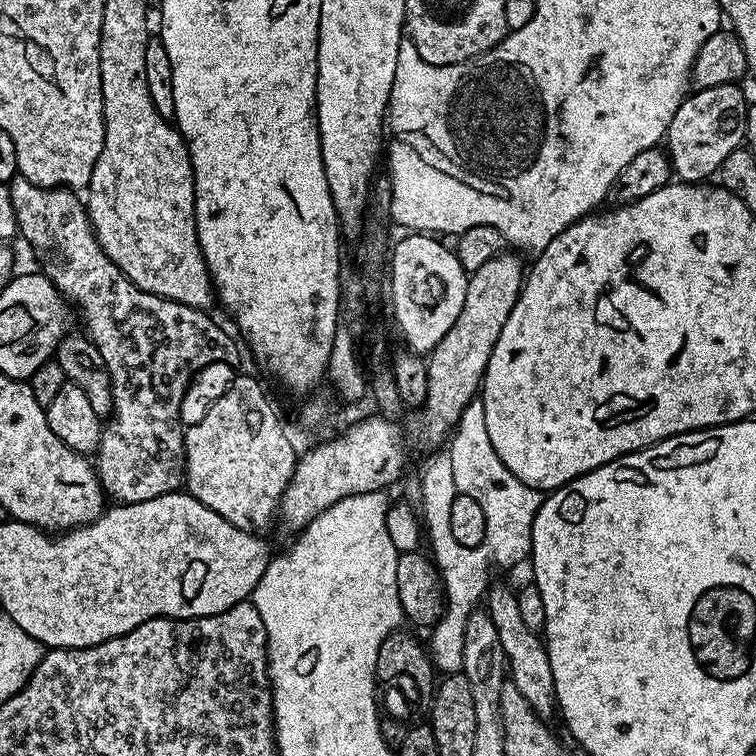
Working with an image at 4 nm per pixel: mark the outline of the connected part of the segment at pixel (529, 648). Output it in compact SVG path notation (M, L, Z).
M493 583L486 593L487 602L486 611L490 614L494 627L498 630L498 639L502 641L502 650L508 659L508 674L511 684L516 687L518 694L522 694L522 698L526 698L526 702L530 702L530 706L537 712L541 720L545 722L551 721L551 716L555 717L557 715L558 705L556 702L556 691L554 690L554 670L550 670L548 649L542 639L541 633L530 630L530 626L526 626L526 621L518 610L516 592L507 583Z

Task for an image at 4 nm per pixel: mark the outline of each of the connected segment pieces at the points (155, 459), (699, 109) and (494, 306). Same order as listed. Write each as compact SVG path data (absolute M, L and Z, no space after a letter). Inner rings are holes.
M17 175L8 184L10 198L14 201L14 212L18 214L19 235L32 248L37 248L36 256L44 263L43 275L54 282L54 286L64 295L65 300L80 307L84 315L86 335L102 354L106 370L112 383L112 415L100 434L100 446L94 456L96 475L100 484L113 501L122 504L146 502L162 494L181 491L184 479L184 429L185 421L180 421L180 411L184 408L184 395L192 384L192 379L203 368L211 364L236 364L240 360L241 345L232 341L232 336L224 328L219 328L208 317L207 311L191 308L182 302L167 300L150 294L122 274L114 262L102 250L88 221L85 201L80 200L71 188L43 188L34 186L25 176Z
M739 83L723 84L722 86L702 88L685 95L684 101L680 103L670 122L666 137L668 161L672 163L672 171L677 181L704 182L715 177L720 171L722 162L726 162L726 158L730 158L732 151L744 144L744 131L750 101L744 97L744 92L740 87Z
M508 255L495 256L479 270L471 272L464 291L464 305L458 318L454 318L454 326L446 330L446 338L442 338L427 357L428 389L422 411L424 428L432 440L440 440L444 435L445 439L462 418L462 410L477 399L498 334L502 334L502 326L506 326L506 318L510 318L510 310L514 310L520 291L524 289L526 264L519 260L519 255Z

